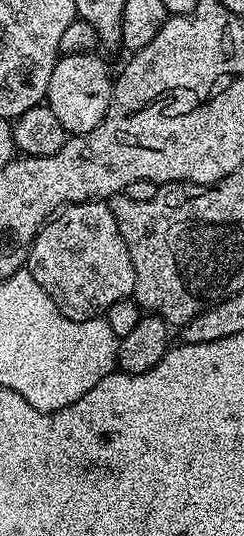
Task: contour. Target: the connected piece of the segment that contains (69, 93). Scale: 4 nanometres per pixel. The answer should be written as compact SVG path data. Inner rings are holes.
M62 54L52 68L52 80L48 80L48 92L45 105L56 112L56 120L66 129L67 135L87 134L92 132L104 120L108 104L114 95L114 78L106 62L92 54Z

